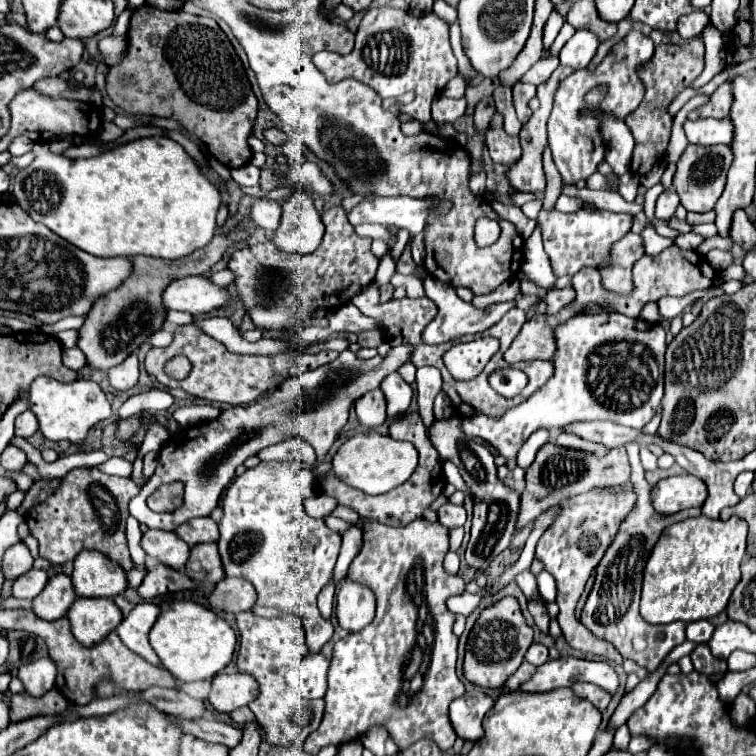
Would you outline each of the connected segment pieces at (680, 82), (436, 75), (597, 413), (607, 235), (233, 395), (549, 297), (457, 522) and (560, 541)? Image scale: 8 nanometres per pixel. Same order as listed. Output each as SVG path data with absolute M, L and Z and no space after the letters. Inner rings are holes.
M694 38L684 46L674 46L674 44L656 46L652 60L640 66L640 80L646 88L646 94L642 104L632 114L626 116L626 126L630 128L636 140L630 164L634 174L638 176L648 174L664 158L664 150L668 146L673 124L673 116L668 114L668 106L684 88L688 88L702 74L702 58L704 58L704 44L700 38Z
M368 8L362 16L360 28L356 32L356 46L350 54L340 56L334 52L318 52L318 54L314 54L312 62L332 84L340 82L344 78L354 78L354 80L360 80L360 82L368 84L370 88L374 88L382 98L398 98L406 92L414 92L416 94L414 100L410 104L398 104L398 108L402 114L408 114L420 122L432 120L430 118L432 100L444 90L446 82L458 72L456 58L452 54L450 40L448 40L448 24L444 20L440 20L434 12L414 18L406 10L396 10L396 8Z
M616 312L594 316L578 314L556 328L556 340L558 352L552 360L556 372L542 388L538 388L522 404L508 410L500 420L470 416L462 422L462 430L468 436L490 442L506 458L510 472L516 468L516 454L520 446L538 428L554 430L578 420L610 420L628 428L644 428L660 408L664 384L660 384L658 368L667 348L662 326L648 324L640 318L626 318Z
M542 210L538 216L538 224L542 226L544 250L550 256L550 262L554 266L552 270L556 276L560 276L560 274L568 274L568 272L574 274L576 270L584 268L588 264L586 258L600 258L600 266L606 264L610 246L630 230L632 216L630 214L616 214L616 212L608 212L608 210L598 210L598 212L578 210L572 214L562 214L556 210L552 210L552 212ZM556 226L568 226L568 230L562 230Z
M188 324L188 326L178 326L174 330L174 342L170 346L150 349L145 357L144 367L157 382L168 388L180 386L186 392L190 392L192 396L240 406L240 404L250 404L250 402L258 400L270 388L278 388L286 378L294 376L296 368L300 368L300 372L314 370L314 368L320 368L324 364L330 364L332 360L336 360L336 356L338 356L338 352L306 354L306 358L300 352L276 354L276 356L238 356L238 354L228 352L222 342L202 334L196 326ZM180 354L192 362L192 370L184 380L174 380L164 372L164 366L170 358L180 356ZM162 360L164 360L164 366L162 366Z
M568 286L568 288L550 288L550 292L546 294L544 298L548 302L548 312L546 314L556 314L560 312L566 304L570 304L574 300L574 288Z
M446 502L438 510L438 518L440 518L440 524L444 524L446 528L464 526L464 522L466 522L466 510L464 510L464 506L456 506L456 504Z
M596 488L592 492L568 498L560 504L560 512L558 512L556 520L540 536L540 540L536 544L536 558L542 560L544 570L548 570L556 580L556 588L558 588L556 604L560 606L558 624L562 628L566 642L574 650L580 650L584 654L602 656L602 658L614 660L618 664L622 664L620 652L606 640L596 638L588 628L584 628L584 624L580 624L580 620L574 618L574 608L576 608L580 594L584 592L588 578L592 576L592 572L598 566L600 558L604 556L606 548L612 544L620 522L632 510L634 502L636 502L636 494L632 490L620 492L620 494L610 494L606 488Z

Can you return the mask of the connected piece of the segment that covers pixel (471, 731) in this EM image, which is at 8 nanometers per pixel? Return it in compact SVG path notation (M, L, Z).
M476 692L474 696L460 696L450 704L450 722L458 738L478 742L484 736L482 718L492 708L494 700L484 694Z

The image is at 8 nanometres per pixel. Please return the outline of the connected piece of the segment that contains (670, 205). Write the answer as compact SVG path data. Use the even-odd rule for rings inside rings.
M664 190L660 196L658 196L658 202L656 202L656 218L658 220L668 220L674 216L676 208L680 204L680 198L674 190Z

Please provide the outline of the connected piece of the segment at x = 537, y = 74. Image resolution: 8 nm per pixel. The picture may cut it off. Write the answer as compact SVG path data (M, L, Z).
M552 56L552 58L542 58L540 62L536 62L524 76L522 76L522 80L524 82L532 82L532 84L542 84L550 74L552 74L552 70L558 66L560 62L558 62L558 58L556 56Z

